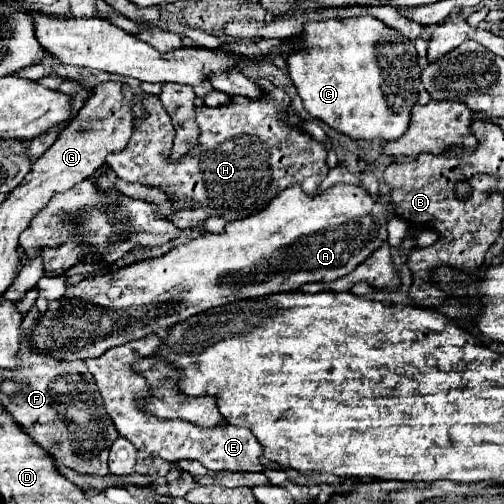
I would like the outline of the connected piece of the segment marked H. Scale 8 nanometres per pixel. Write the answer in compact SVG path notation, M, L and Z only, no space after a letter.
M258 79L256 83L266 89L266 97L258 101L232 97L226 107L212 109L202 105L196 109L200 143L178 163L168 161L174 139L172 121L160 99L156 95L146 95L144 109L148 115L138 119L138 125L134 125L134 133L126 149L106 157L106 165L110 165L124 181L154 185L166 191L176 209L176 215L170 217L170 221L182 229L210 217L236 221L256 215L278 193L292 185L300 185L306 195L316 195L318 185L328 175L326 147L304 131L286 129L276 111L280 105L278 99L288 99L288 95L268 79Z

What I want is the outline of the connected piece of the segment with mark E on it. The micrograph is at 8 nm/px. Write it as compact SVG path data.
M148 335L138 341L130 341L118 347L108 349L104 355L96 359L86 359L88 371L94 375L98 389L102 393L106 411L110 413L118 433L122 437L128 437L138 451L162 457L164 461L178 461L178 459L196 459L210 471L264 471L262 455L264 447L258 443L254 433L246 427L234 427L228 423L202 429L194 423L186 423L180 419L158 419L152 413L146 413L138 407L138 401L150 399L150 387L146 379L132 369L132 363L154 357L158 349L162 347L164 337L162 335Z

